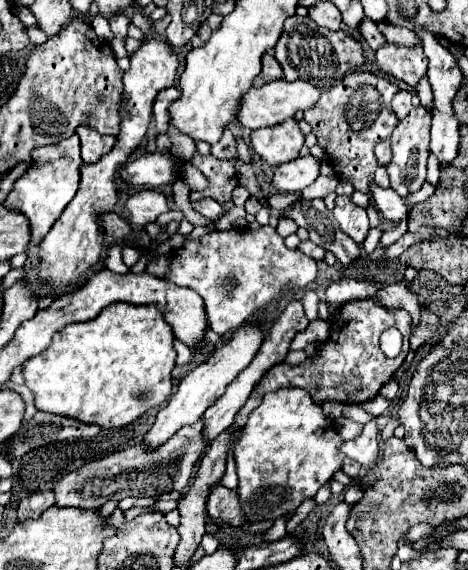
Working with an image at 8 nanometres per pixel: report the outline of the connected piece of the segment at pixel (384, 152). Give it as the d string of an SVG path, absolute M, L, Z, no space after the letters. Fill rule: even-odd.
M382 140L376 146L376 158L380 162L380 166L388 166L388 160L392 160L392 150L390 150L390 140Z

